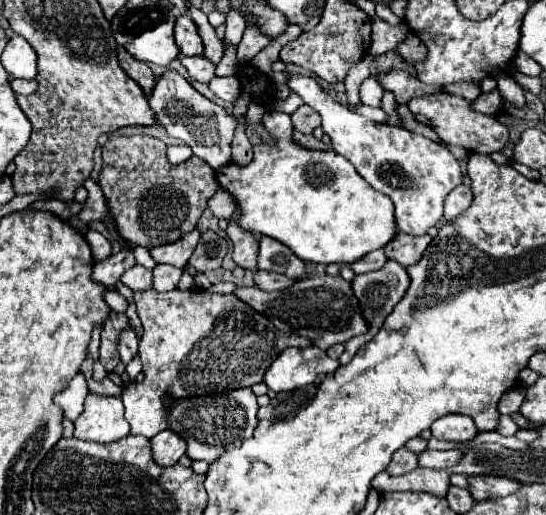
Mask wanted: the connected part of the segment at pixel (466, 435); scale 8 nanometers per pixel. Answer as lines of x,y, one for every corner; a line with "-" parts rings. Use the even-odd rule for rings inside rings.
450,413
436,419
436,423
430,429
436,439
454,441
454,443
470,441
478,431
474,425
474,419
470,415
460,415
460,413

